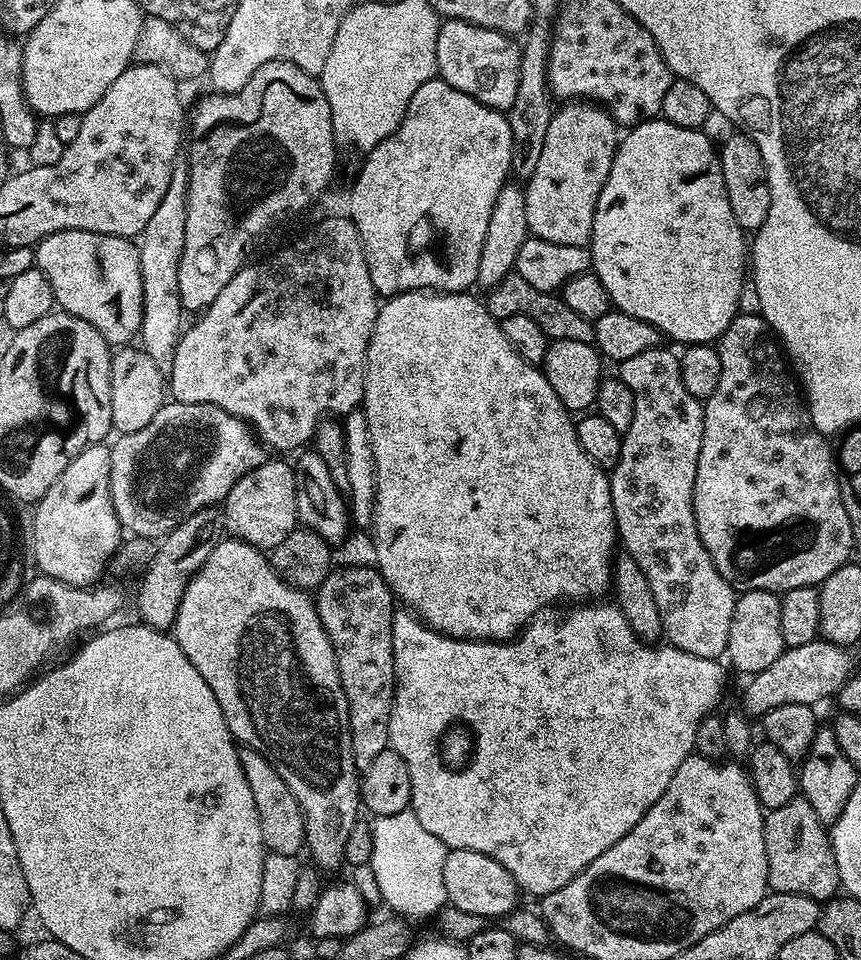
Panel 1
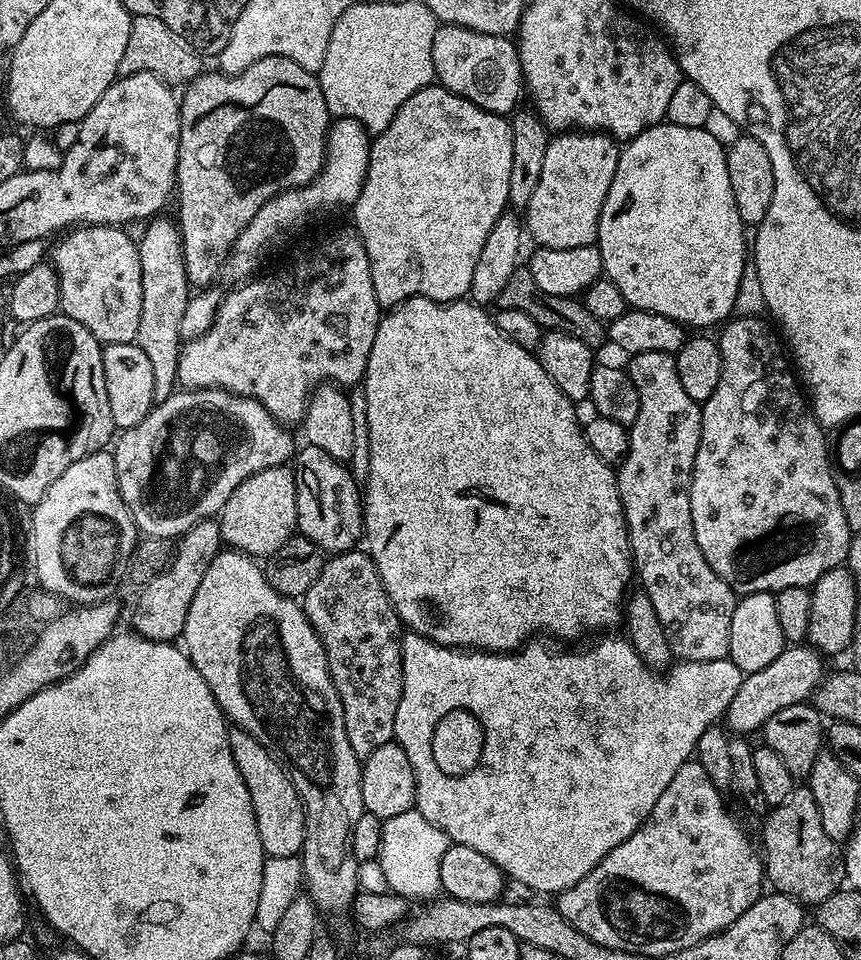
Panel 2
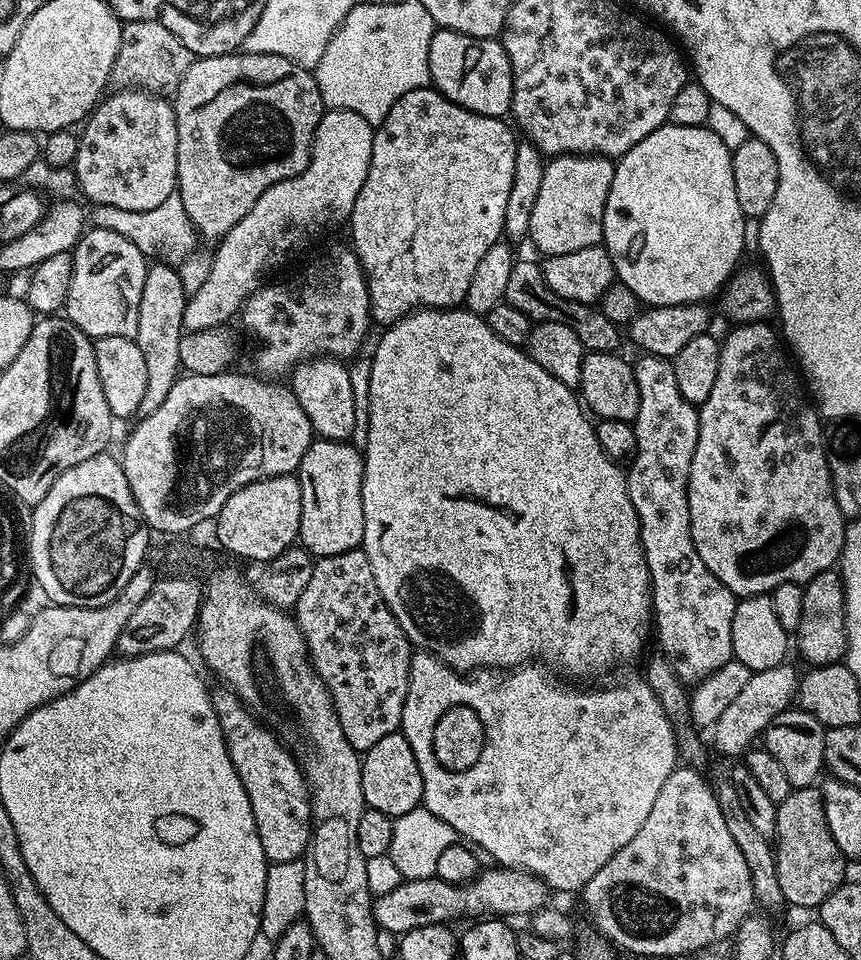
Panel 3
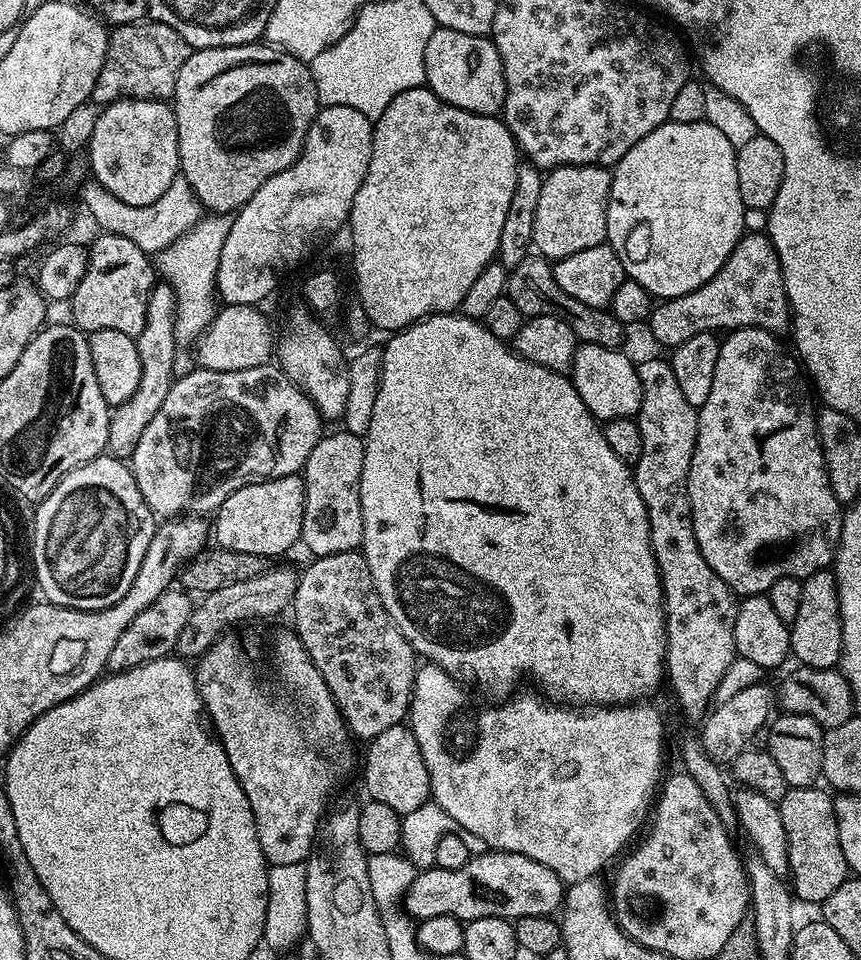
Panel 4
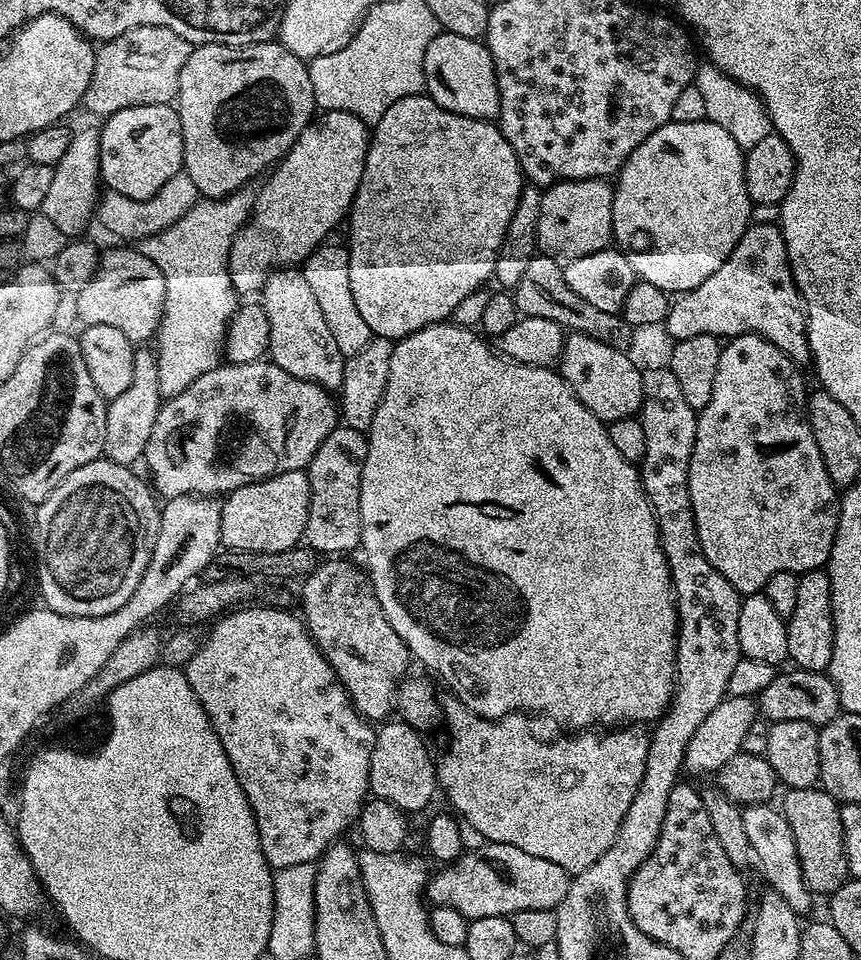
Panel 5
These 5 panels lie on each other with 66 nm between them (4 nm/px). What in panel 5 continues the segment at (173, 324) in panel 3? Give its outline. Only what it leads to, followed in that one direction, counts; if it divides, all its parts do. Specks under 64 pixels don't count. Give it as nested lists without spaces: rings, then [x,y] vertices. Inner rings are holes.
[[[148,346],[137,347],[134,351],[134,374],[130,377],[130,386],[126,386],[122,394],[107,401],[103,459],[115,464],[135,465],[135,460],[137,463],[144,455],[146,442],[150,442],[150,430],[154,430],[154,418],[158,418],[161,403],[155,351]]]

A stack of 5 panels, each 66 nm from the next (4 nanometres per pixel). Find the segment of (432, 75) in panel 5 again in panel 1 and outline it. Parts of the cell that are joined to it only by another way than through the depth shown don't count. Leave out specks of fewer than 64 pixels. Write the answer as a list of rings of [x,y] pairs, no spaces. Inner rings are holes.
[[[444,20],[438,30],[436,71],[439,79],[454,86],[454,90],[462,90],[462,94],[470,94],[470,98],[482,102],[487,108],[507,110],[514,102],[515,92],[518,91],[520,48],[513,37],[503,36],[498,30],[486,30],[482,26],[474,26],[470,22],[461,20]]]

